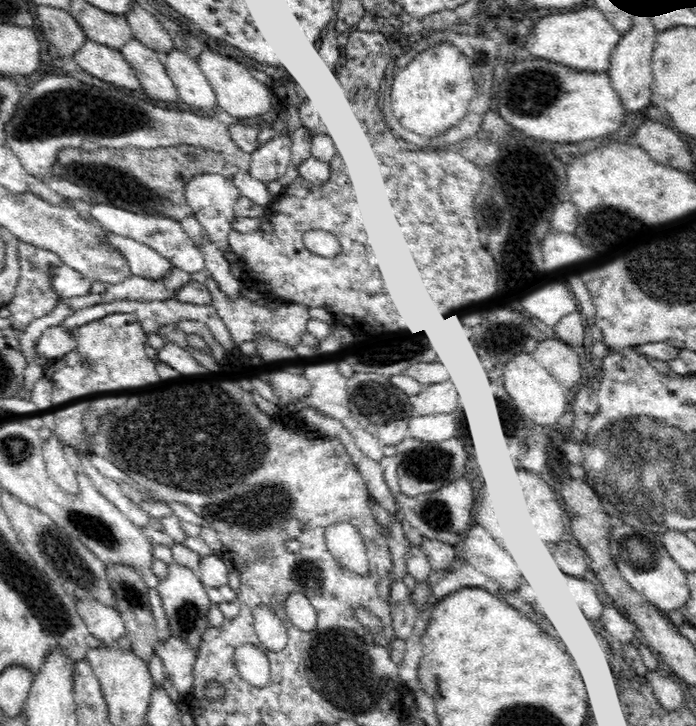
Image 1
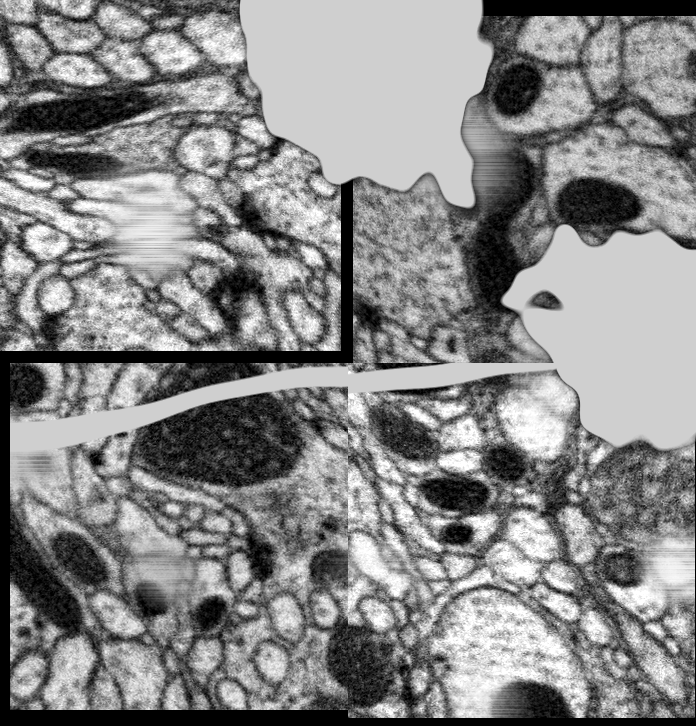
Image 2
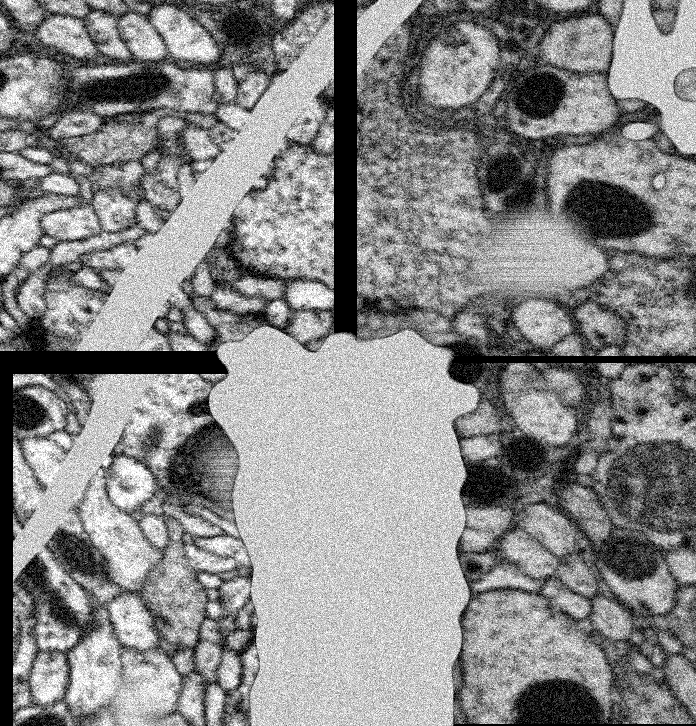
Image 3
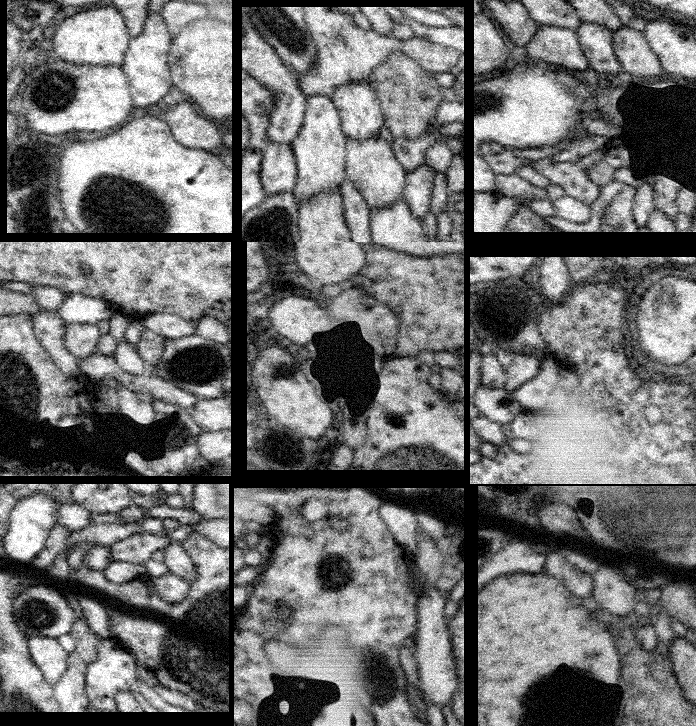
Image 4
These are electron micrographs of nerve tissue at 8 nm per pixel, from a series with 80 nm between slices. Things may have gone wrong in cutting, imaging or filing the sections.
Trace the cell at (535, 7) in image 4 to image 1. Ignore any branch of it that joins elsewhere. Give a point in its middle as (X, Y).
(111, 31)

